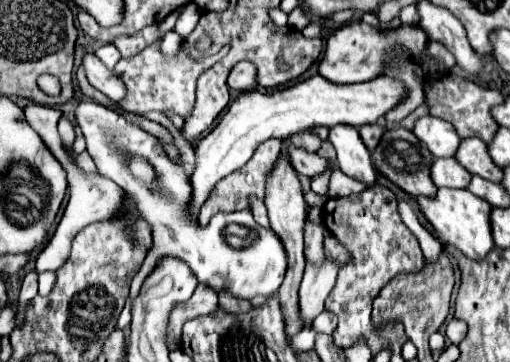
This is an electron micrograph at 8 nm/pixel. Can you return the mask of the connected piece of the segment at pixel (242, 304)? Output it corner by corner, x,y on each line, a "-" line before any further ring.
220,292
218,296
220,296
220,308
228,314
240,314
240,312
248,312
254,308
248,300
238,300
238,298
230,296
228,292

